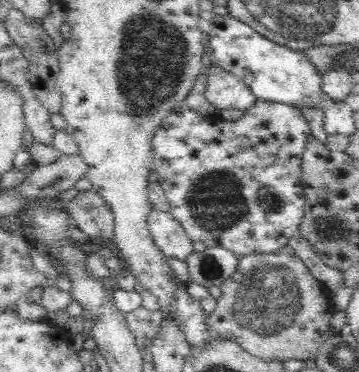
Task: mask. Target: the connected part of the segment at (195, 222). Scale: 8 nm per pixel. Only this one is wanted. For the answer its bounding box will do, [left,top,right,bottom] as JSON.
[152,99,315,257]

